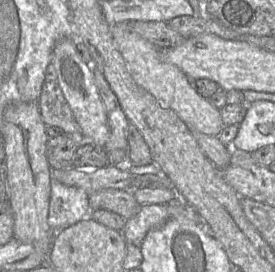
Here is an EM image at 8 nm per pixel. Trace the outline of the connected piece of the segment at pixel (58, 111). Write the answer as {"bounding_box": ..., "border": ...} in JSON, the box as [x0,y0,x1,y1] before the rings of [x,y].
{"bounding_box":[38,82,92,146],"border":[[[57,82],[44,83],[40,97],[38,99],[38,105],[40,108],[41,117],[45,125],[59,128],[64,133],[70,135],[78,146],[92,144],[91,139],[83,135],[82,130],[75,120],[71,108],[65,100]]]}

